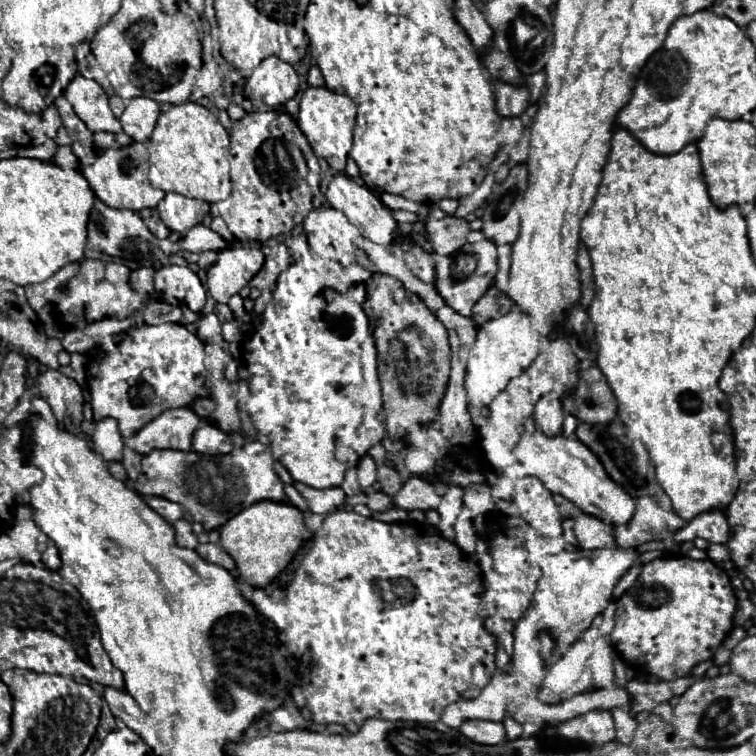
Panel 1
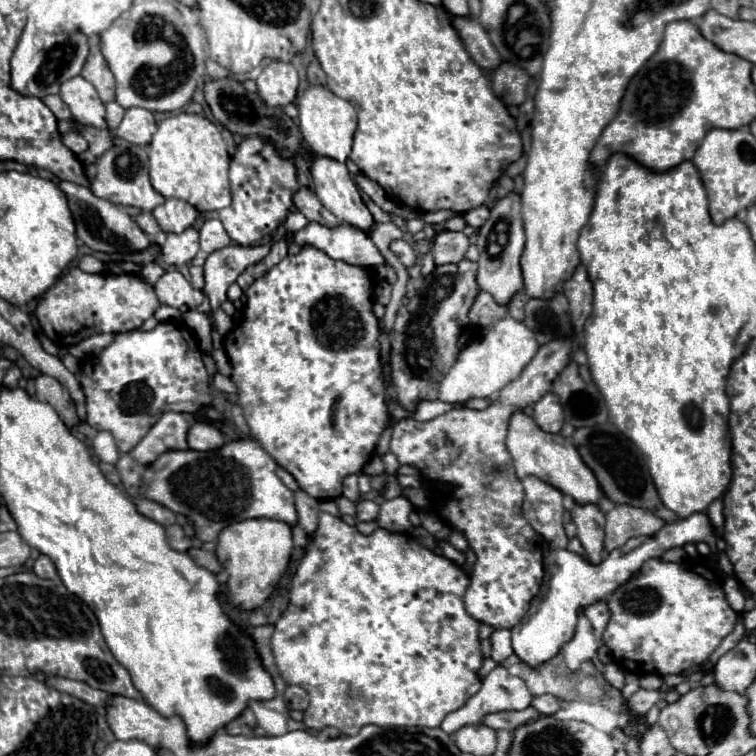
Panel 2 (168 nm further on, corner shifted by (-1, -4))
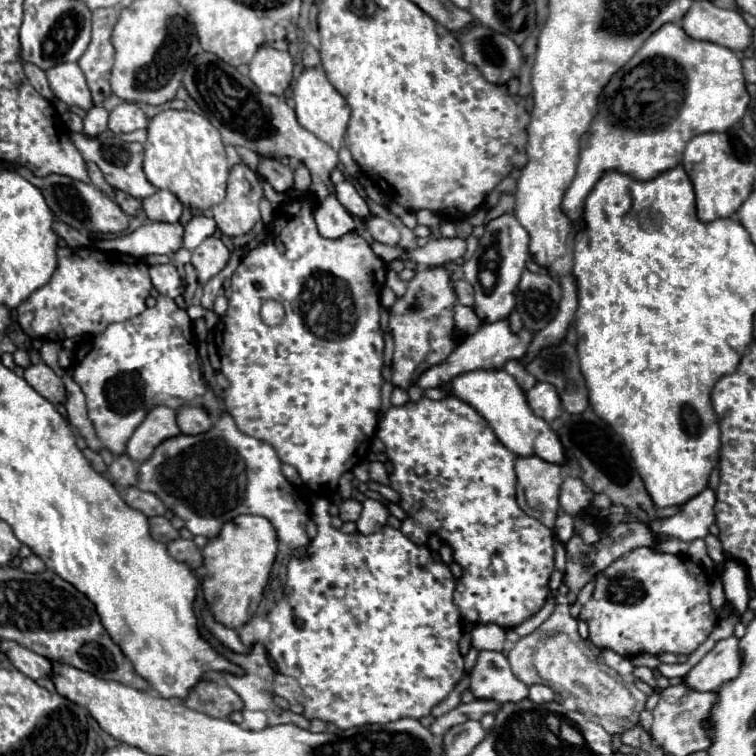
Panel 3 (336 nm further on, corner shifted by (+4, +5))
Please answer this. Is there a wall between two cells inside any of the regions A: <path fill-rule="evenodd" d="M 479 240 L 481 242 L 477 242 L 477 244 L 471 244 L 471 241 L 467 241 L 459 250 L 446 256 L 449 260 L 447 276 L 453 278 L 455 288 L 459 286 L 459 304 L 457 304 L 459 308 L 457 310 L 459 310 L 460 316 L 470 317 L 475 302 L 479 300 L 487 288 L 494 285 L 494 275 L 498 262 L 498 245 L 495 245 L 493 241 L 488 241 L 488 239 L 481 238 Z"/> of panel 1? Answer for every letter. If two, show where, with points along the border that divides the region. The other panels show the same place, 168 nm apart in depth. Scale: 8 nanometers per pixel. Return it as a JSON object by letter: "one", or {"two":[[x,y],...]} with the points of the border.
{"A":"one"}

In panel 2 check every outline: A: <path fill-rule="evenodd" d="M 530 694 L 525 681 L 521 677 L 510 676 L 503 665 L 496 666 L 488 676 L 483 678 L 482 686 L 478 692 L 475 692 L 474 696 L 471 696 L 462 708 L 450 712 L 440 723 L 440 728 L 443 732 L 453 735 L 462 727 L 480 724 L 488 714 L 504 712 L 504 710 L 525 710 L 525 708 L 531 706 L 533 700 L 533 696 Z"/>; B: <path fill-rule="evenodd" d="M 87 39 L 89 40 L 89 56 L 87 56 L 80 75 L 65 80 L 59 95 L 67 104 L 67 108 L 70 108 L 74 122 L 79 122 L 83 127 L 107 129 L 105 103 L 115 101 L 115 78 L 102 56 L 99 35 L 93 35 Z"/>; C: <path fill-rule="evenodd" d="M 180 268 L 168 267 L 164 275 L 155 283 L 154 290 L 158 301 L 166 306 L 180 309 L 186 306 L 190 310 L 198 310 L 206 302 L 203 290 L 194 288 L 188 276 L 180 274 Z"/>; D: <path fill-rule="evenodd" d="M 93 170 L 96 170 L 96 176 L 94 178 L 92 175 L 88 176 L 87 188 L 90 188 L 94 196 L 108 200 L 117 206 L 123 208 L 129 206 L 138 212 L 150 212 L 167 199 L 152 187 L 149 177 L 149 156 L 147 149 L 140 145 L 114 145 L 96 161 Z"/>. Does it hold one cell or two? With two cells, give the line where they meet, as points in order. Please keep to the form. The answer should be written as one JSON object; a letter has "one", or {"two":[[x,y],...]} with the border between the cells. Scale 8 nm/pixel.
{"A":"one","B":{"two":[[79,75],[93,85],[97,95],[104,103]]},"C":"one","D":"one"}

